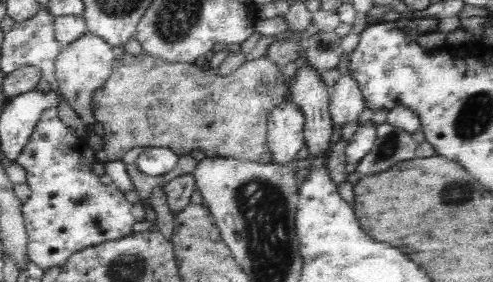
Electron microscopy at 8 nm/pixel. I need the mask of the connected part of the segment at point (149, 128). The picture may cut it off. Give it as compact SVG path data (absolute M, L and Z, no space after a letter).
M145 52L138 54L138 56L130 56L125 53L121 59L114 60L112 66L112 74L104 84L94 92L92 96L92 112L98 122L102 122L105 129L103 136L104 144L101 149L96 152L97 160L105 163L106 161L121 160L124 154L136 146L156 147L156 148L171 148L177 155L184 156L189 154L192 150L197 148L202 150L206 157L226 157L230 159L247 160L252 162L259 162L268 164L273 160L273 153L268 148L267 139L267 114L287 93L285 85L285 76L281 73L281 69L277 67L276 61L272 57L262 55L260 58L251 61L244 61L234 72L218 73L217 69L203 70L202 66L198 67L195 64L186 64L185 62L166 62L157 56L150 56Z

